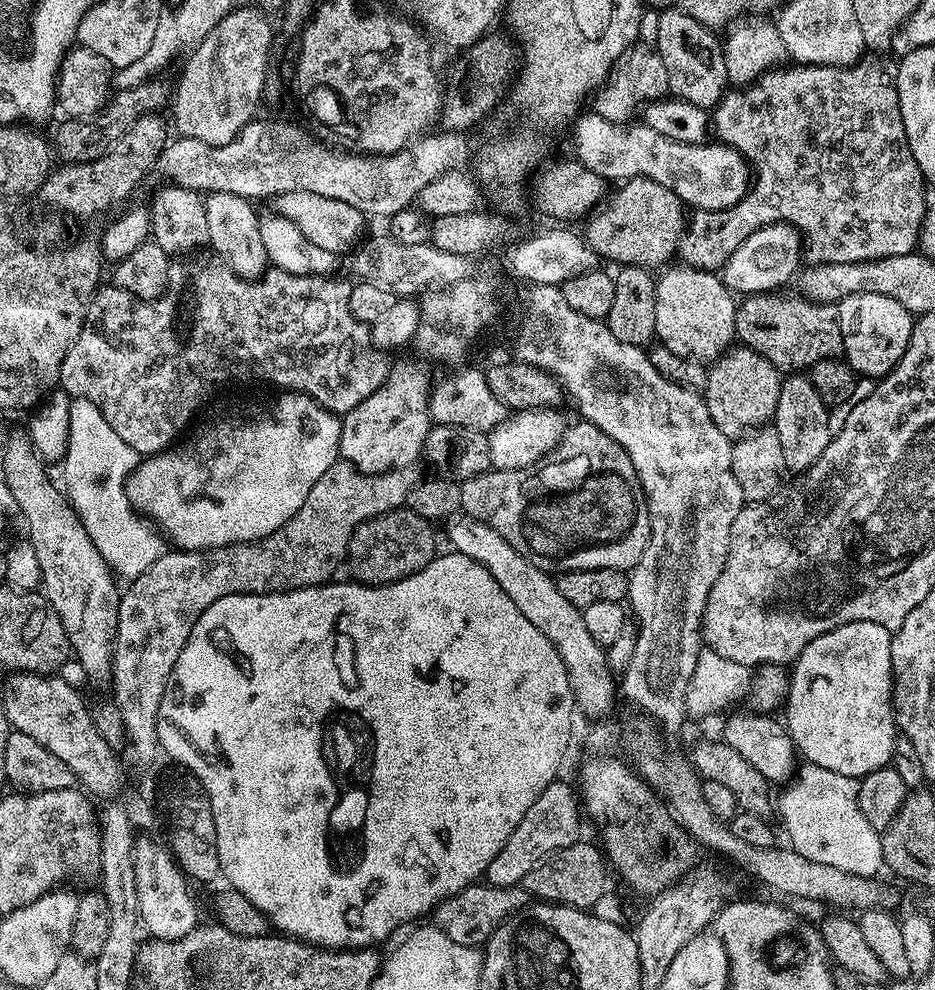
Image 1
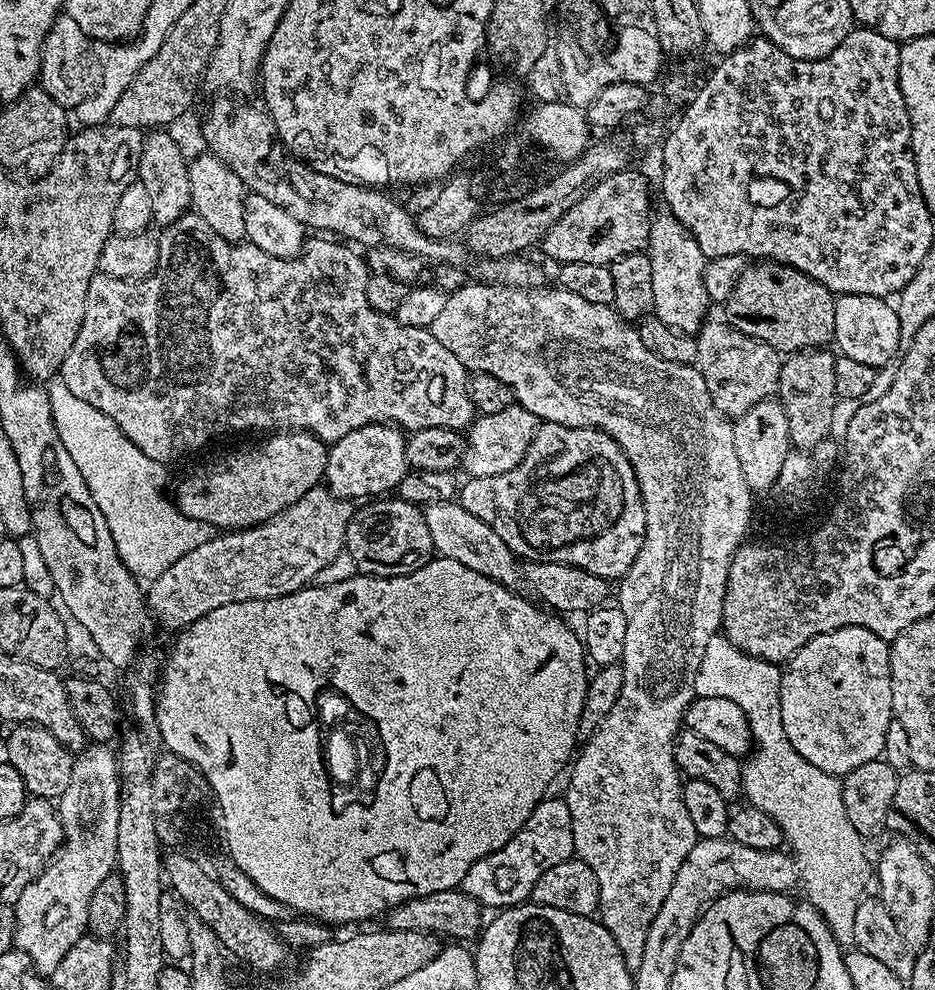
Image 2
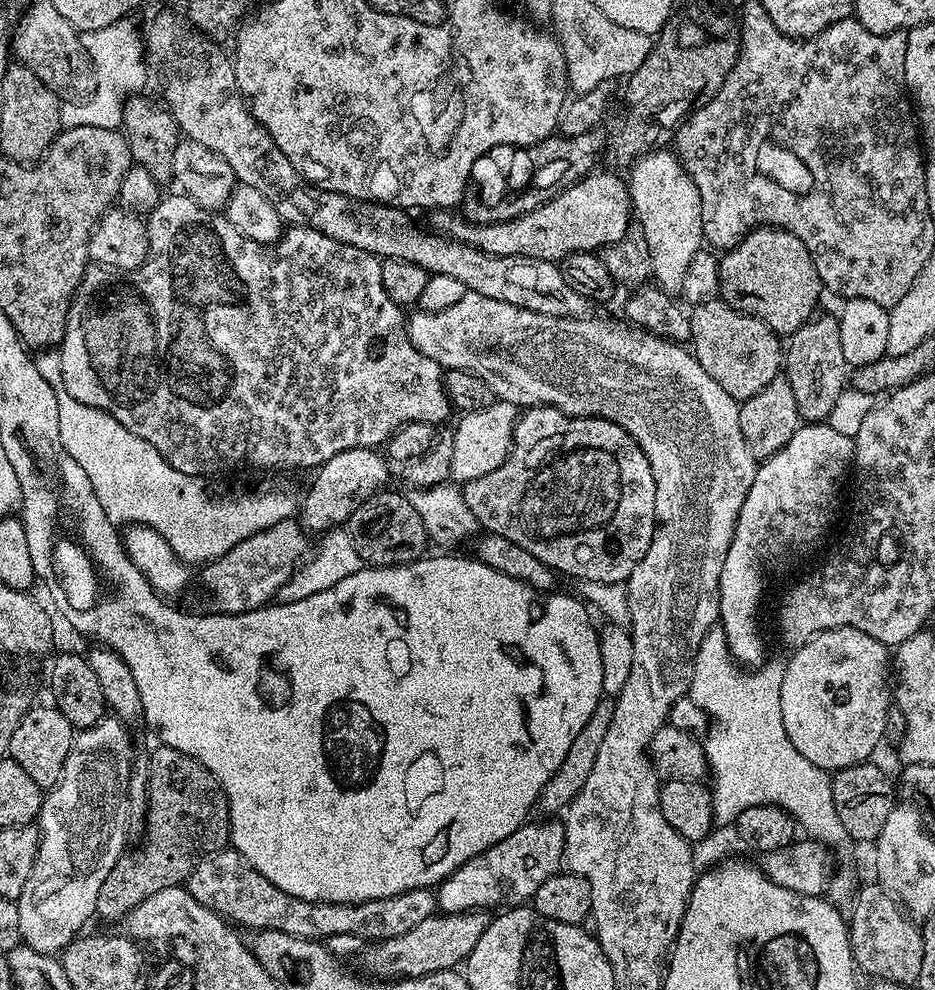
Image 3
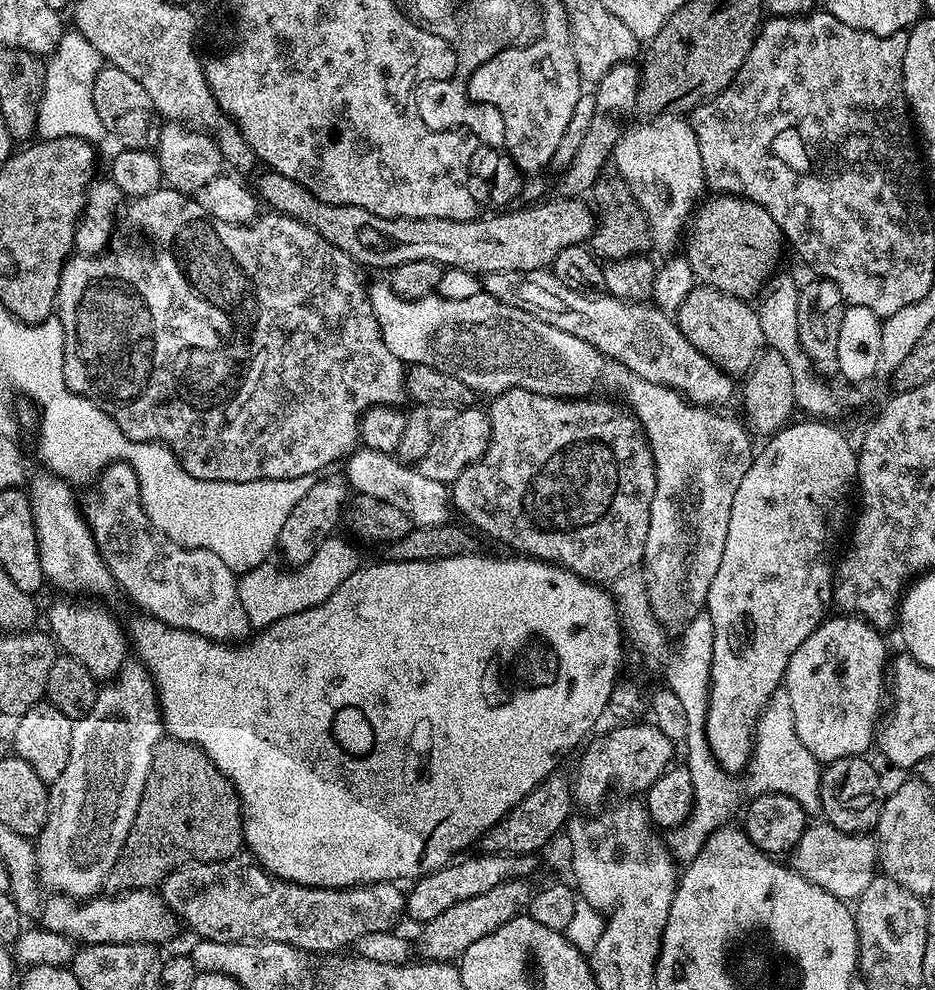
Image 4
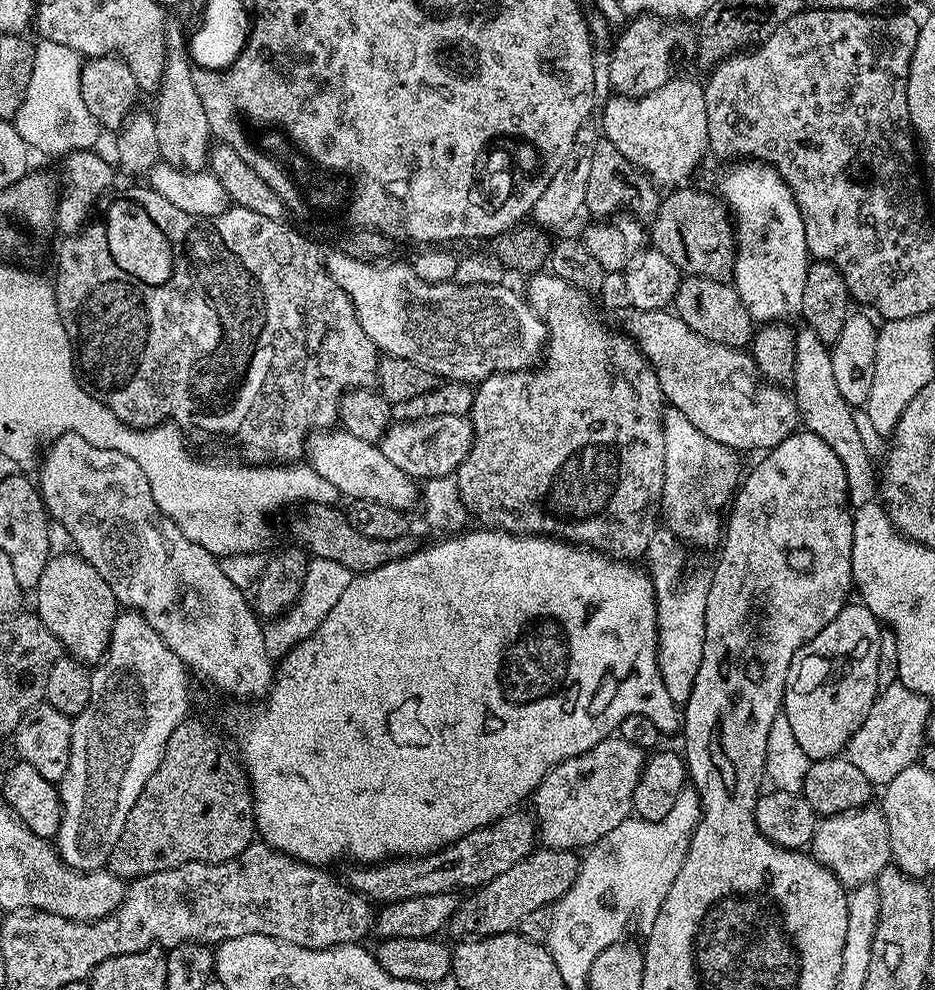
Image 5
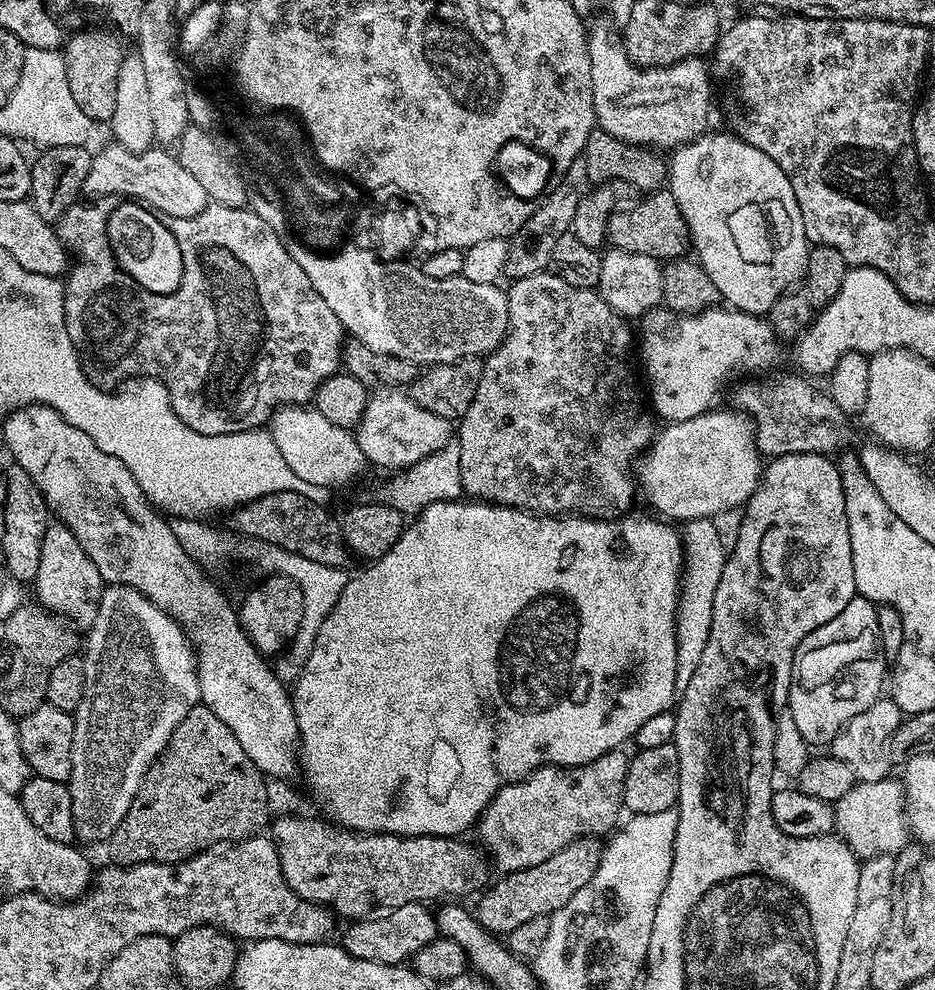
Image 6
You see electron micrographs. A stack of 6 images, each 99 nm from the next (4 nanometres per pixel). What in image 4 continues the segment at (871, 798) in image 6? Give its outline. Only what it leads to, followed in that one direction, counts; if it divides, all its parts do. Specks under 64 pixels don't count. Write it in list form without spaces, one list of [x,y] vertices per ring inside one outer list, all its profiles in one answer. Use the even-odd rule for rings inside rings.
[[[827,822],[809,826],[790,853],[790,866],[802,878],[814,882],[839,900],[855,900],[873,880],[878,868],[879,849],[877,841],[863,833],[837,830]]]

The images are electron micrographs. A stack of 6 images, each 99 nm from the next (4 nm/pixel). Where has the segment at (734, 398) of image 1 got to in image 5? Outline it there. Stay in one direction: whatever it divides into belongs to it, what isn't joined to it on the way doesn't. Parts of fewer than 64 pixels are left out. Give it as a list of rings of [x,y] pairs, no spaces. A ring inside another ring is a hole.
[[[685,275],[676,291],[674,311],[682,318],[682,322],[686,322],[686,326],[690,326],[690,330],[715,344],[725,344],[731,348],[751,345],[753,318],[746,310],[740,295],[736,293],[735,287],[723,279],[711,280],[709,276]]]

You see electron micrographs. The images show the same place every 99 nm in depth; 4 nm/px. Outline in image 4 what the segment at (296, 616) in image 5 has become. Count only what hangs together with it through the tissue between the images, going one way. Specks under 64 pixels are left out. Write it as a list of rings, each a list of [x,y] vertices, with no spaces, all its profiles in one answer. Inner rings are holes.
[[[333,534],[324,540],[322,546],[314,550],[314,558],[310,558],[310,562],[300,568],[279,572],[271,568],[271,563],[265,562],[237,579],[238,598],[242,598],[242,607],[246,609],[246,618],[253,629],[269,628],[282,618],[317,608],[326,602],[326,598],[330,598],[330,594],[334,594],[334,590],[338,590],[338,586],[342,586],[342,582],[346,582],[346,578],[350,578],[350,574],[356,572],[358,561],[355,552],[346,541],[338,537]]]

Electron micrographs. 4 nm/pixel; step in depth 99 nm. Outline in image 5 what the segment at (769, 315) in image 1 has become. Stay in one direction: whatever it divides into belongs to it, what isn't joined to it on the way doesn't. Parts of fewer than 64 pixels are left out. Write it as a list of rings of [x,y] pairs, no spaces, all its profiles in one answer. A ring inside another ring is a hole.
[[[692,186],[669,191],[661,199],[660,208],[650,221],[650,244],[674,262],[681,274],[719,280],[732,267],[734,228],[724,201],[713,193],[712,196],[708,192],[695,192]]]

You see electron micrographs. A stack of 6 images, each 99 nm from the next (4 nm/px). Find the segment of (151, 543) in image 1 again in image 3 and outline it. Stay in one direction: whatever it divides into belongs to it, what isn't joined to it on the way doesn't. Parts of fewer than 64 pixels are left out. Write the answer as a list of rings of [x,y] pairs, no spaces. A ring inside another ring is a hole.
[[[44,350],[35,357],[38,370],[46,382],[54,390],[54,398],[58,398],[58,430],[62,446],[86,470],[86,478],[90,478],[90,486],[94,486],[94,494],[98,502],[102,502],[102,510],[106,510],[106,518],[117,526],[145,524],[152,528],[174,550],[174,554],[190,566],[203,565],[209,560],[217,560],[226,550],[238,546],[246,538],[274,526],[282,520],[289,519],[297,511],[298,496],[287,492],[284,488],[268,488],[265,492],[244,492],[241,496],[211,496],[204,489],[205,481],[195,476],[182,474],[182,470],[174,470],[150,442],[142,442],[138,434],[130,434],[122,422],[118,422],[109,412],[98,410],[94,406],[86,406],[78,402],[66,390],[62,382],[60,369],[60,353],[56,350]]]

